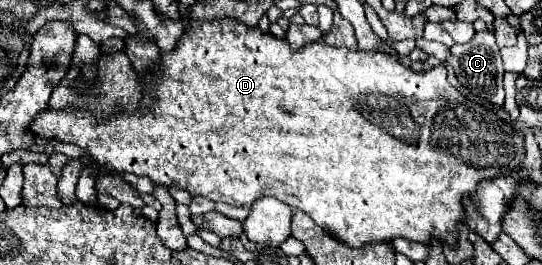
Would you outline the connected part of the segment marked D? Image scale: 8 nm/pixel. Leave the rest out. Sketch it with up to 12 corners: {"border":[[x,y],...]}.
{"border":[[191,21],[31,131],[349,247],[457,245],[525,135],[447,69]]}

